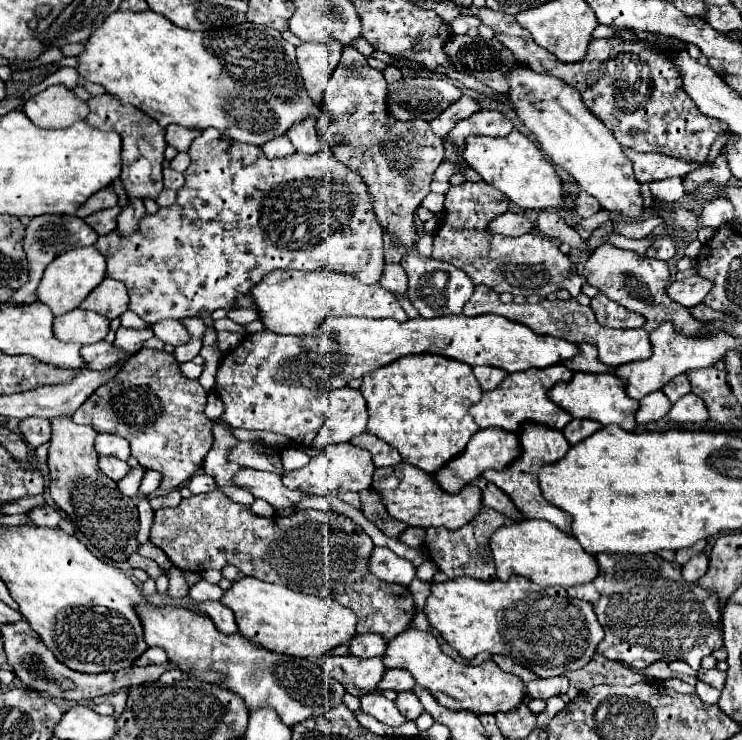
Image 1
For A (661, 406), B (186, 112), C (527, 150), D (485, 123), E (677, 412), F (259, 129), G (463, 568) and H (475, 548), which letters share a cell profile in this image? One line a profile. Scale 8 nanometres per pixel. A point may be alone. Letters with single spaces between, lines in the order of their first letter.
A
B F
C
D
E
G H

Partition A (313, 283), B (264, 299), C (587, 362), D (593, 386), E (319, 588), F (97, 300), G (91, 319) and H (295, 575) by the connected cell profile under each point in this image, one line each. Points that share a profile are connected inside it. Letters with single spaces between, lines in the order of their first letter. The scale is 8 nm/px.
A B
C
D
E H
F
G

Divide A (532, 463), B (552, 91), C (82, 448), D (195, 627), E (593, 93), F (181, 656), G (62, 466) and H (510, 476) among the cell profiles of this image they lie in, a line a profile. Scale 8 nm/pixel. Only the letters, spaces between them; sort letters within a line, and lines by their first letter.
A H
B
C G
D F
E

